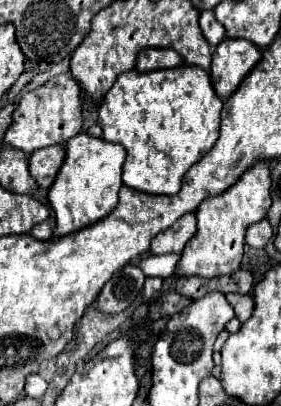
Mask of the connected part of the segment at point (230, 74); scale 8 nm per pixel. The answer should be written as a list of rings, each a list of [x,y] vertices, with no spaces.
[[[223,38],[221,44],[215,48],[211,62],[213,88],[217,96],[227,98],[259,60],[261,60],[261,48],[249,44],[249,40]]]

